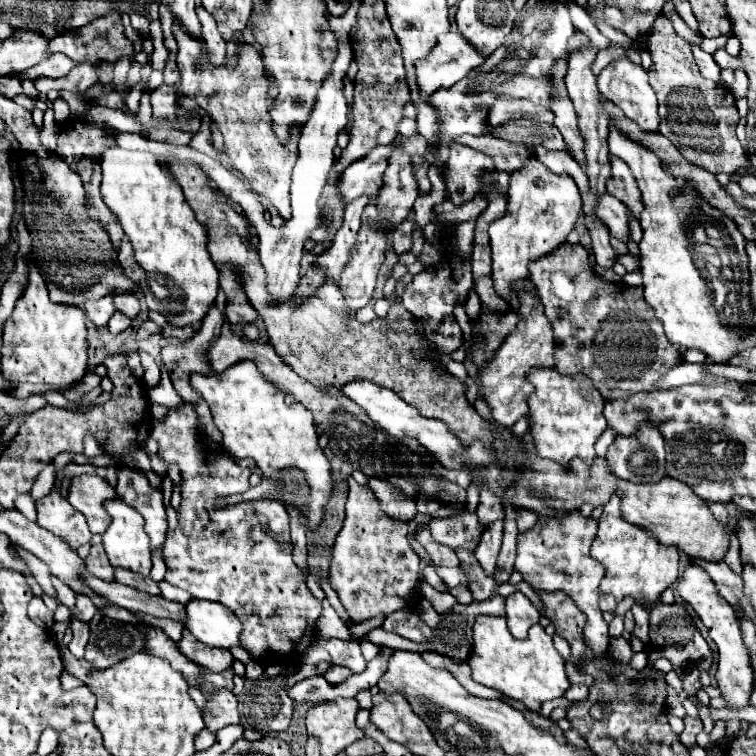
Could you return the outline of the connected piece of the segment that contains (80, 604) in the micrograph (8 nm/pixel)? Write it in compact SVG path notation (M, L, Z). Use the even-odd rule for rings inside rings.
M76 596L76 606L74 606L70 618L76 618L76 620L88 624L96 612L98 612L98 608L92 604L92 600L88 596Z

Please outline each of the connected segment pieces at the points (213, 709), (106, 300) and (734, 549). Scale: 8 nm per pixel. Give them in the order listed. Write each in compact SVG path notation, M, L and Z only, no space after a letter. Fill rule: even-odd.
M218 688L214 690L208 700L206 706L202 708L202 716L206 722L206 728L210 732L218 732L220 728L228 726L228 724L240 724L240 714L238 714L238 700L232 694L232 690L226 688Z
M108 294L92 304L86 304L86 314L96 326L106 326L114 312L116 312L116 306L112 304L112 294Z
M730 534L730 548L724 556L724 562L732 568L732 572L740 574L742 572L742 562L740 562L740 548L738 548L738 538Z

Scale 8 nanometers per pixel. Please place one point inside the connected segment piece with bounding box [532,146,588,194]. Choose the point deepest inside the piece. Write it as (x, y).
(559, 162)

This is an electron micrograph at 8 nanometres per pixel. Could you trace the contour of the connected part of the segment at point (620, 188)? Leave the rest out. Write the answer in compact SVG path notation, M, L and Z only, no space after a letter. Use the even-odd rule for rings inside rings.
M612 156L610 166L612 166L612 180L608 180L608 192L612 196L616 196L618 200L622 200L622 204L626 204L630 208L630 212L638 218L644 204L640 200L640 190L636 188L636 180L634 180L628 164L624 160L618 160L616 156Z

